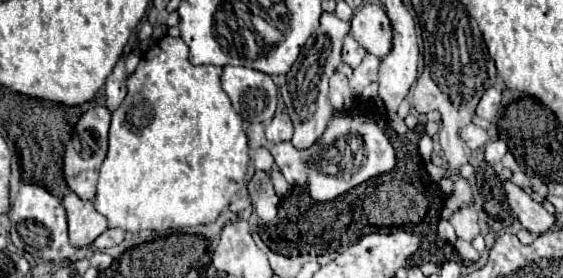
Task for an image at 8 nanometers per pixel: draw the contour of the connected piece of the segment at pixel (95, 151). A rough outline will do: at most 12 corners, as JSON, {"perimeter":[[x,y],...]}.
{"perimeter":[[85,111],[65,147],[65,181],[83,201],[107,153],[111,111]]}

